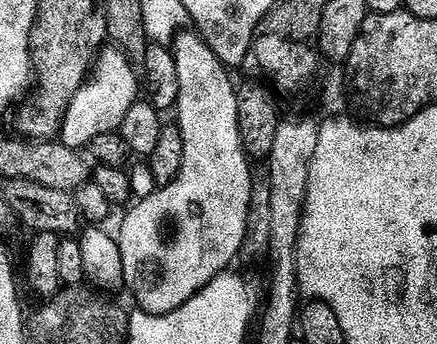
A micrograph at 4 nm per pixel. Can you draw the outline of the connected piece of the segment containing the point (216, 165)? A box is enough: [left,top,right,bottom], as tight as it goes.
[117,30,252,316]

